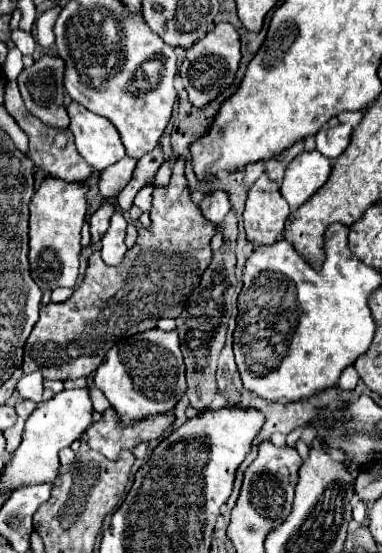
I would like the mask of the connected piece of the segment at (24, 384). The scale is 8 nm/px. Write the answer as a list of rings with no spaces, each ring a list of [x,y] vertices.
[[[36,371],[30,375],[22,375],[20,381],[16,383],[16,391],[24,399],[32,399],[32,401],[40,403],[40,399],[42,399],[42,375]]]

